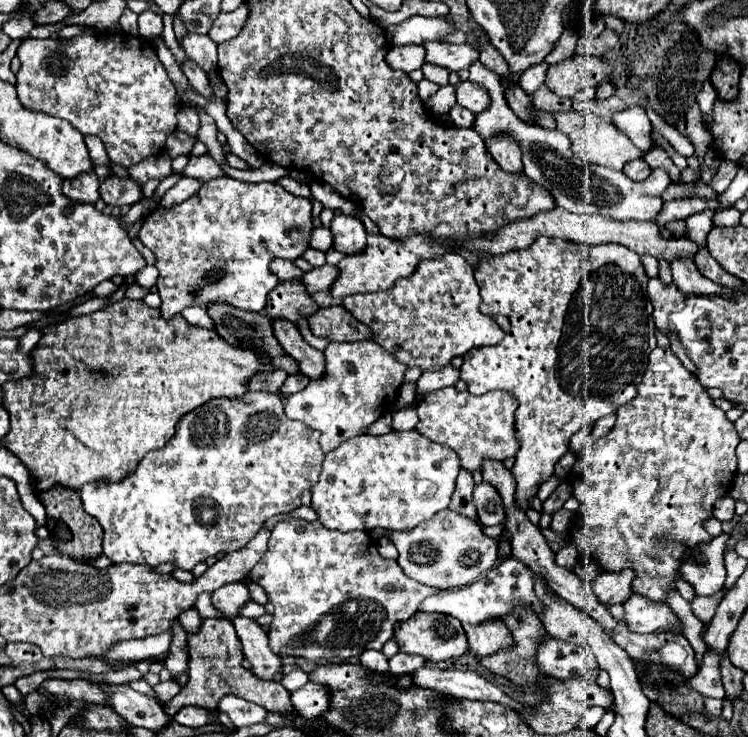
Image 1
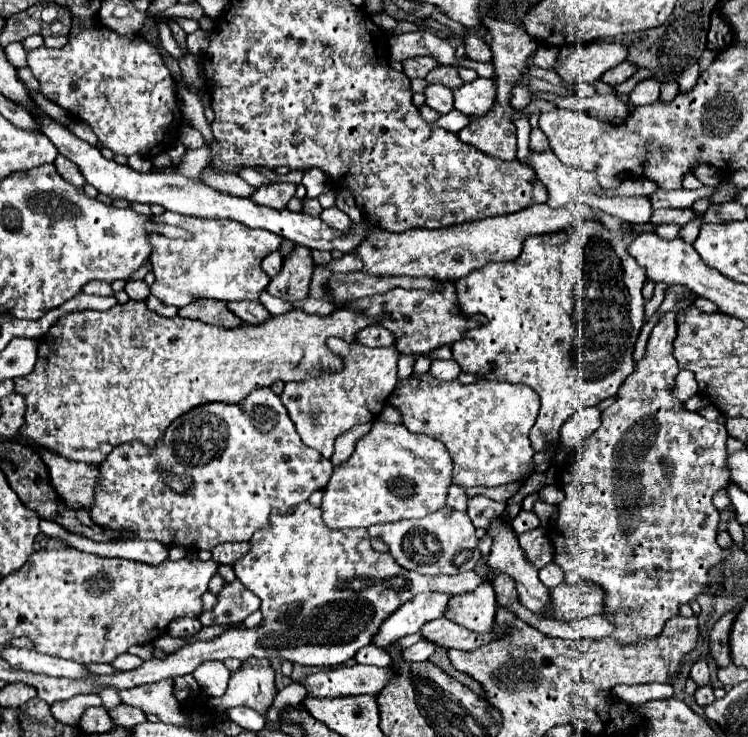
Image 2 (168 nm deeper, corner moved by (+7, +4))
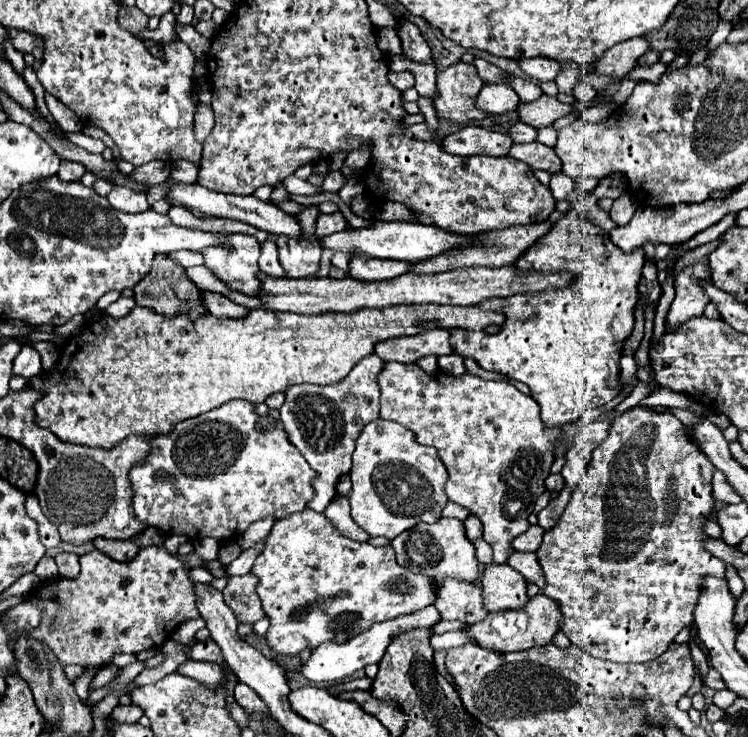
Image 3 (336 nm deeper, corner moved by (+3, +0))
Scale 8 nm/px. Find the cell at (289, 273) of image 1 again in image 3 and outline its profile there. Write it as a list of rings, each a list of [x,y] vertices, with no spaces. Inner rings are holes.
[[[268,236],[264,242],[262,242],[262,254],[260,254],[260,260],[258,260],[258,266],[262,272],[274,276],[274,278],[284,278],[286,272],[282,268],[282,264],[278,262],[278,248],[276,248],[276,236]]]

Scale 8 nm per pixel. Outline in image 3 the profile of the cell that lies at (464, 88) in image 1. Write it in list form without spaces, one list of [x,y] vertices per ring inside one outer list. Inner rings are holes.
[[[486,84],[478,94],[478,108],[488,114],[506,114],[518,108],[518,94],[508,84]]]

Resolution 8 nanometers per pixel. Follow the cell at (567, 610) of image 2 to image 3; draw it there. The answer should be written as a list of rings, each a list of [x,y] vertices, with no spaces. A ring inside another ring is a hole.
[[[536,594],[534,598],[528,600],[528,604],[524,608],[520,608],[516,612],[504,610],[504,612],[496,612],[496,614],[486,614],[486,620],[480,620],[478,624],[468,626],[466,632],[482,648],[490,648],[494,652],[518,652],[518,650],[528,650],[534,646],[550,644],[552,636],[560,630],[558,620],[560,620],[560,612],[558,612],[556,604],[550,598]]]

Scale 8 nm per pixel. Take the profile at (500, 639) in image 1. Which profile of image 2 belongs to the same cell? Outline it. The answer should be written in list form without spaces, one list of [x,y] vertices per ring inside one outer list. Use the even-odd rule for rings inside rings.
[[[478,586],[468,594],[460,594],[446,610],[446,618],[476,632],[486,634],[492,630],[496,614],[496,592],[492,586]]]

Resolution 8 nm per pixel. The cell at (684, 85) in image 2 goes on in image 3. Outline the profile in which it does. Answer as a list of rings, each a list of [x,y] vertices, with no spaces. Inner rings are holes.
[[[720,20],[716,32],[712,34],[712,38],[710,38],[710,42],[708,42],[708,50],[714,50],[718,44],[722,44],[722,42],[728,38],[730,30],[732,30],[732,24],[730,24],[728,20]]]

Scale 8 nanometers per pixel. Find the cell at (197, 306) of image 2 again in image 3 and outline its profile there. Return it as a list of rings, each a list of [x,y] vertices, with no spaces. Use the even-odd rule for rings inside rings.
[[[158,254],[154,258],[154,264],[150,268],[150,272],[140,280],[138,288],[134,288],[134,300],[138,306],[148,306],[148,308],[154,308],[162,314],[178,314],[178,312],[188,312],[190,316],[202,316],[206,314],[206,310],[202,308],[200,304],[200,290],[196,288],[196,284],[186,276],[186,272],[182,270],[184,266],[174,262],[174,260],[168,260],[164,254]]]

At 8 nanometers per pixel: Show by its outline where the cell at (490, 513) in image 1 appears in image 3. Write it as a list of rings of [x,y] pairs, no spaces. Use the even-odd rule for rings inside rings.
[[[468,516],[464,520],[464,528],[466,528],[466,538],[472,542],[482,536],[482,522],[476,516]]]

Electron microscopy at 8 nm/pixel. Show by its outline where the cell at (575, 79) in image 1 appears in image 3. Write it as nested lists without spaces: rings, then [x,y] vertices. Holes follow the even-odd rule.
[[[630,38],[626,42],[620,42],[604,52],[602,60],[596,64],[596,72],[614,78],[626,78],[626,74],[638,64],[638,58],[648,48],[650,44],[644,38]]]

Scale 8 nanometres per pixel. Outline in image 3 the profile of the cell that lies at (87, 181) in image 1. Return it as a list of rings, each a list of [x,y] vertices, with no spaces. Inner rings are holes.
[[[64,160],[64,162],[60,164],[60,170],[58,170],[58,178],[64,180],[64,182],[76,182],[76,180],[80,180],[84,174],[86,174],[86,168],[82,168],[82,164],[78,164],[78,162],[68,162],[68,160]]]

